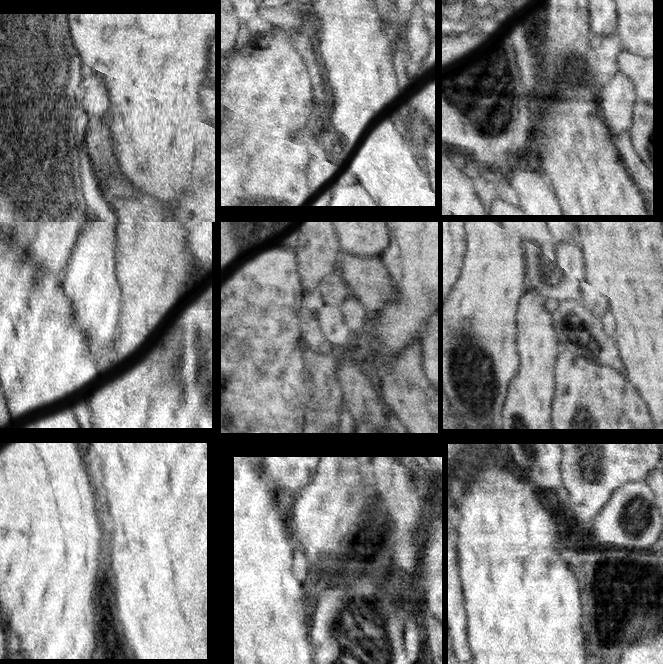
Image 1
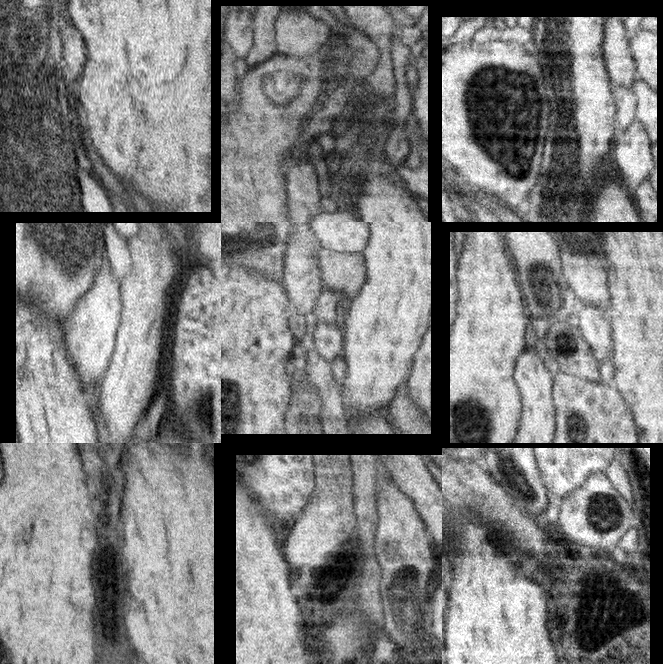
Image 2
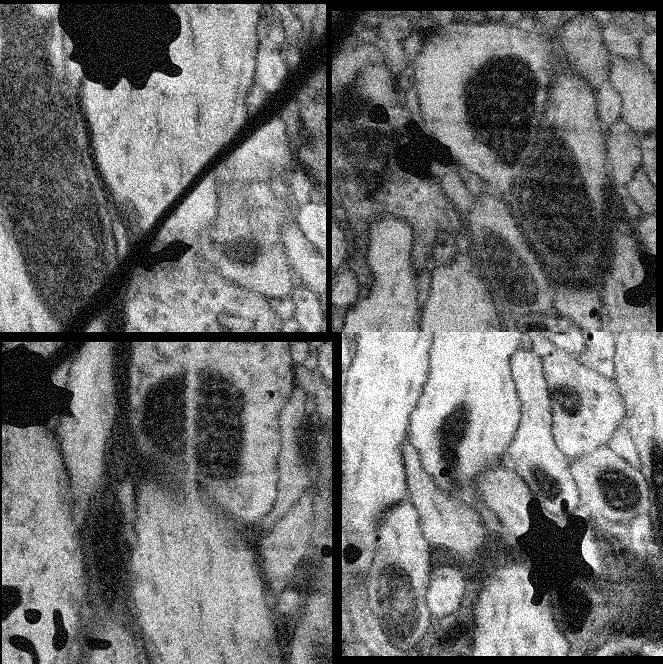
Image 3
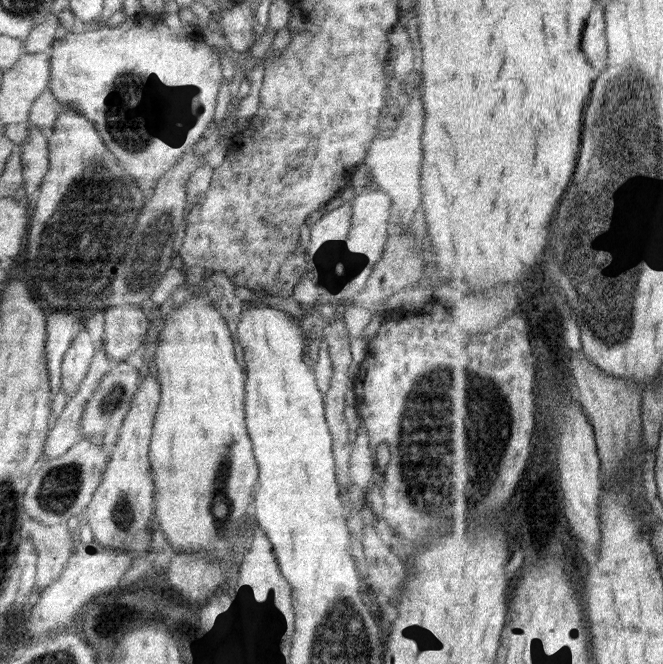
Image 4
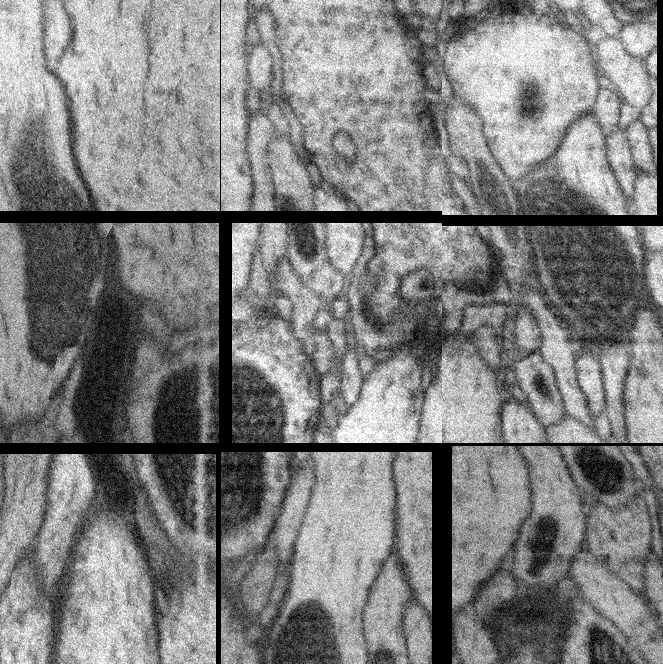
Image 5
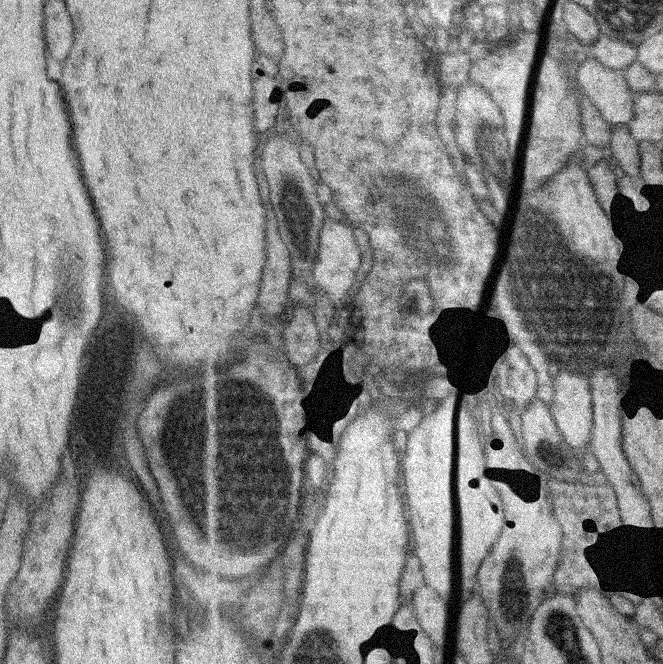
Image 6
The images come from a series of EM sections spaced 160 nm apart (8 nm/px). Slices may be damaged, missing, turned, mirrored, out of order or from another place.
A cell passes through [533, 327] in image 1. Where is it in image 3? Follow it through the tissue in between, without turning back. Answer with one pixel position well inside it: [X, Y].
[538, 459]

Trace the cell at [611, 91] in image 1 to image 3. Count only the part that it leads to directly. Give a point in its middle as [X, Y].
[625, 148]

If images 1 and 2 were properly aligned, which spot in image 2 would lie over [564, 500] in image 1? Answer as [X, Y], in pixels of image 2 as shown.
[537, 504]

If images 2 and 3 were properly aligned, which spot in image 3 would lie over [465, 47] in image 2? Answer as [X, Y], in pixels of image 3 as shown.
[450, 29]

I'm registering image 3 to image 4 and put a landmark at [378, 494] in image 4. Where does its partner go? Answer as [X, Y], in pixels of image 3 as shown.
[273, 493]

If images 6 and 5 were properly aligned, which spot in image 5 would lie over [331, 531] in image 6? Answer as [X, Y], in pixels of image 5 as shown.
[312, 529]

